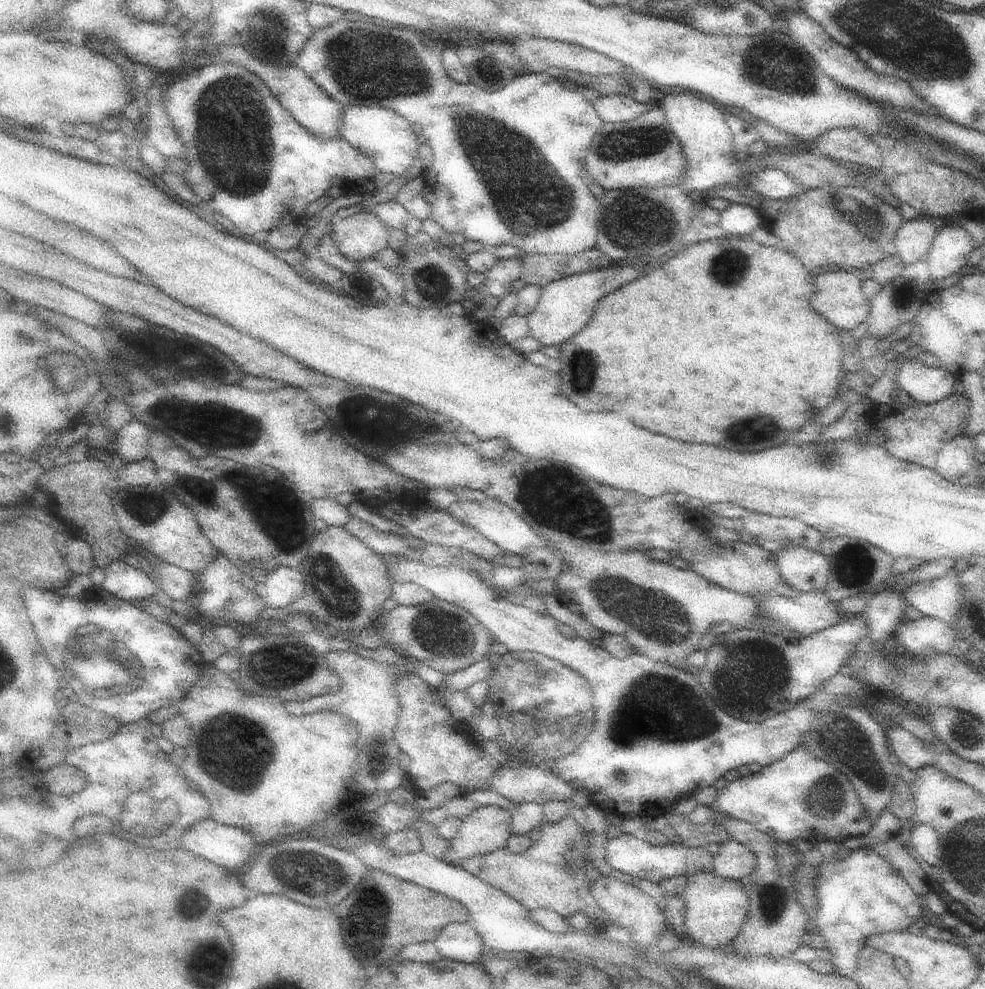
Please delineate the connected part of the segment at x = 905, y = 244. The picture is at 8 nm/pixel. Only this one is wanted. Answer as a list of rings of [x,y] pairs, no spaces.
[[[930,215],[905,221],[895,238],[897,253],[905,266],[928,256],[939,230],[937,221]]]

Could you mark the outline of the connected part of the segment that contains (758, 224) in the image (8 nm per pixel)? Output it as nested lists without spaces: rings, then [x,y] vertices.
[[[730,203],[730,206],[720,212],[719,225],[728,236],[750,236],[754,231],[760,230],[764,221],[758,209],[739,203]]]

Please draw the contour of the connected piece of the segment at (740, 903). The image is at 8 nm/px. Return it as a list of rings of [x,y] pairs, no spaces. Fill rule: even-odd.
[[[700,871],[687,878],[687,889],[683,894],[687,909],[685,912],[685,931],[692,940],[711,949],[733,944],[734,939],[746,924],[750,912],[750,897],[747,887],[739,880],[727,879],[712,871]]]

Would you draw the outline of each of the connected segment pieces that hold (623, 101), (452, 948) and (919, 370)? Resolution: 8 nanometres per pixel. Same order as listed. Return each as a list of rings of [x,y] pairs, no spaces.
[[[604,95],[593,105],[604,123],[633,121],[646,112],[642,103],[626,95]]]
[[[468,922],[450,923],[435,940],[443,958],[479,964],[485,949],[482,937]]]
[[[916,358],[908,362],[894,361],[892,374],[895,375],[899,388],[904,389],[914,400],[924,404],[937,403],[957,392],[954,386],[958,381],[954,374],[946,372],[942,367],[922,366]]]

